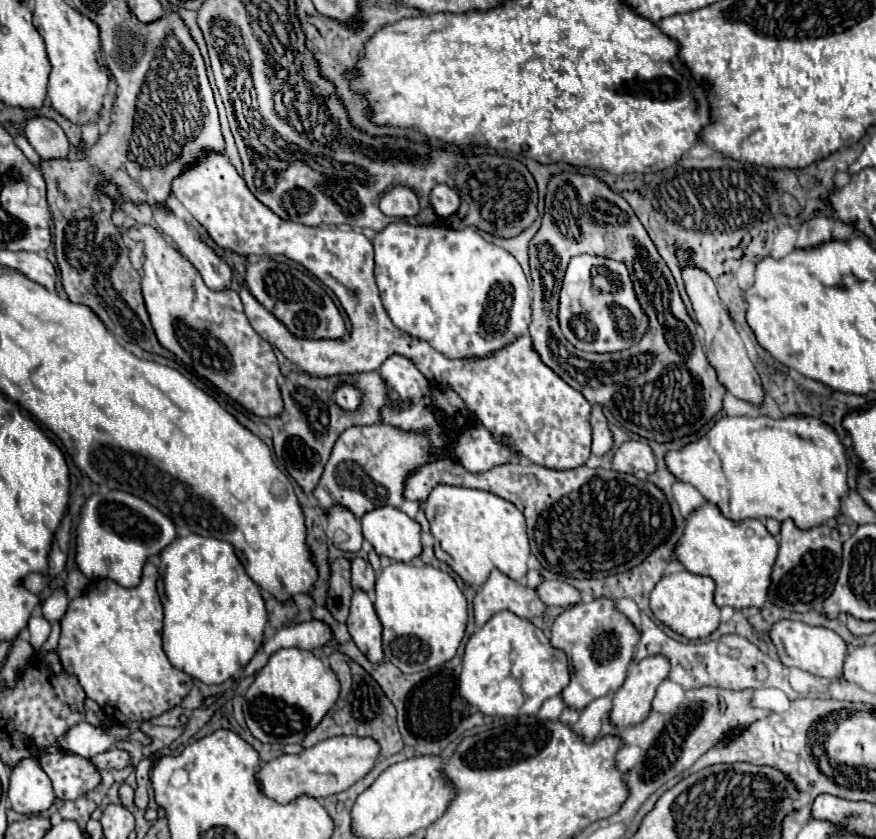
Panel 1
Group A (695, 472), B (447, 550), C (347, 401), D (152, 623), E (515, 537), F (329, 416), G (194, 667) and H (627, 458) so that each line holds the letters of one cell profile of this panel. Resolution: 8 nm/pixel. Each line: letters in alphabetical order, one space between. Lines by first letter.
A
B E
C
D
F
G
H

